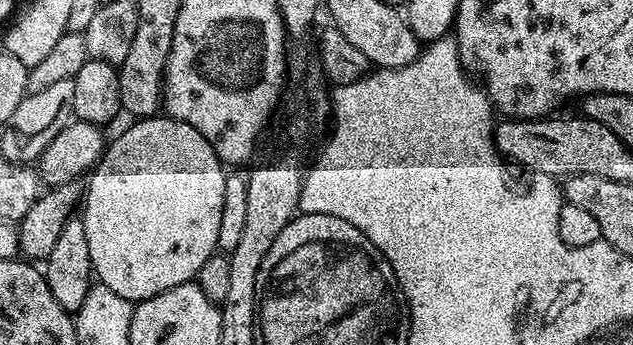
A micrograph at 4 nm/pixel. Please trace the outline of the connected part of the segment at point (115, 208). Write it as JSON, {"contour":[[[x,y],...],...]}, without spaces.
{"contour":[[[167,116],[141,118],[131,124],[133,126],[129,130],[122,131],[113,142],[111,139],[107,143],[103,156],[91,171],[86,182],[86,193],[82,199],[82,217],[86,228],[86,244],[90,244],[92,273],[98,279],[99,285],[110,288],[110,292],[118,292],[118,296],[135,304],[158,292],[166,292],[183,282],[193,281],[196,273],[202,268],[202,264],[206,264],[206,260],[210,260],[210,256],[217,253],[218,227],[222,220],[222,200],[226,196],[226,166],[220,161],[214,148],[210,148],[206,136],[202,136],[198,128],[190,128],[190,124]]]}

